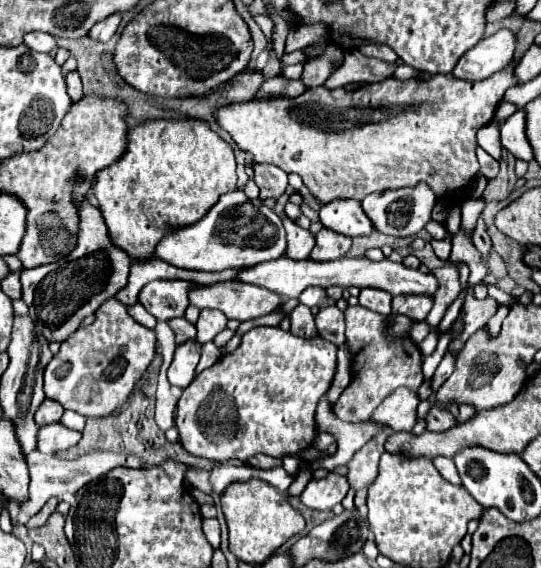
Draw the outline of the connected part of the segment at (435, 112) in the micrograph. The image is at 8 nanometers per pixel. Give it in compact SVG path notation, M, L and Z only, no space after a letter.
M515 62L509 64L505 72L481 82L467 82L455 76L437 74L429 80L411 78L407 82L387 78L383 82L357 88L355 92L319 86L305 90L297 98L251 98L247 102L233 102L217 108L215 120L231 134L241 150L253 154L255 162L275 164L285 172L299 174L311 194L315 194L323 204L335 198L363 200L371 192L415 186L417 182L427 182L437 198L445 192L453 196L457 194L455 190L461 190L463 196L473 188L475 174L479 172L479 162L475 158L477 130L493 120L495 108L503 100L505 90L517 84L513 66Z

